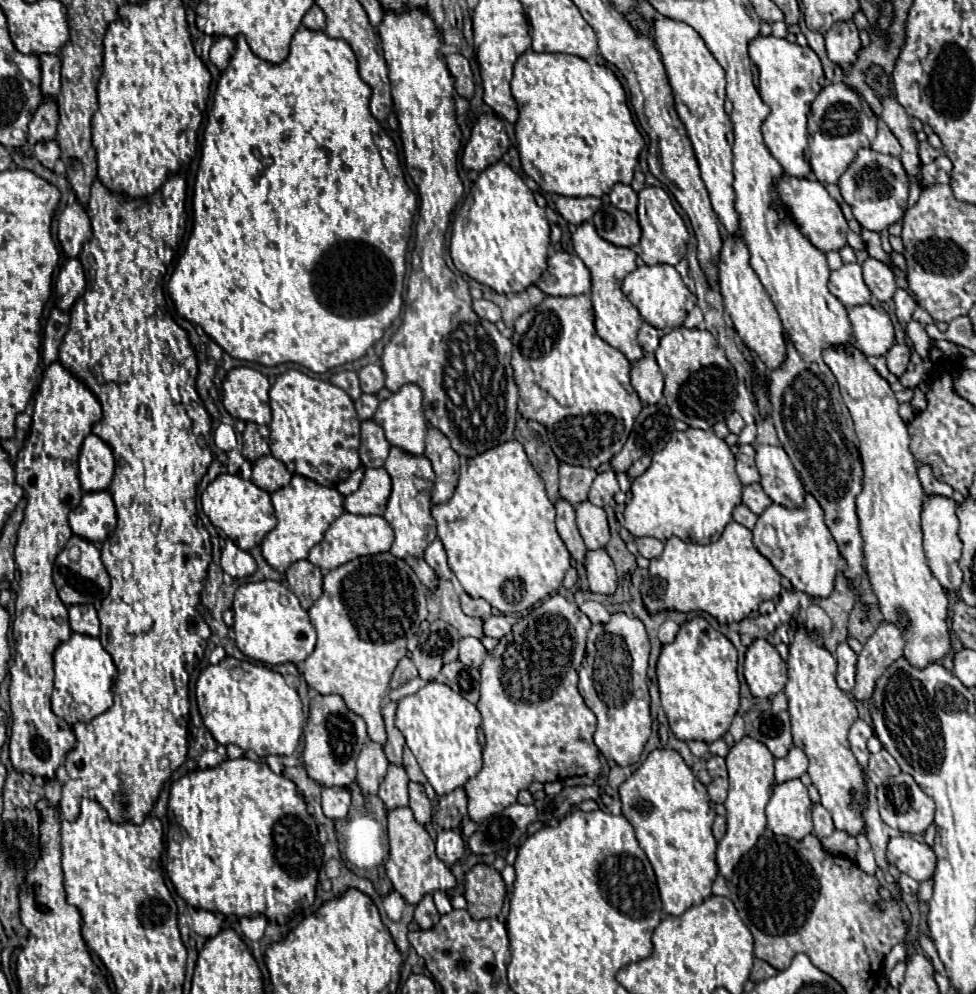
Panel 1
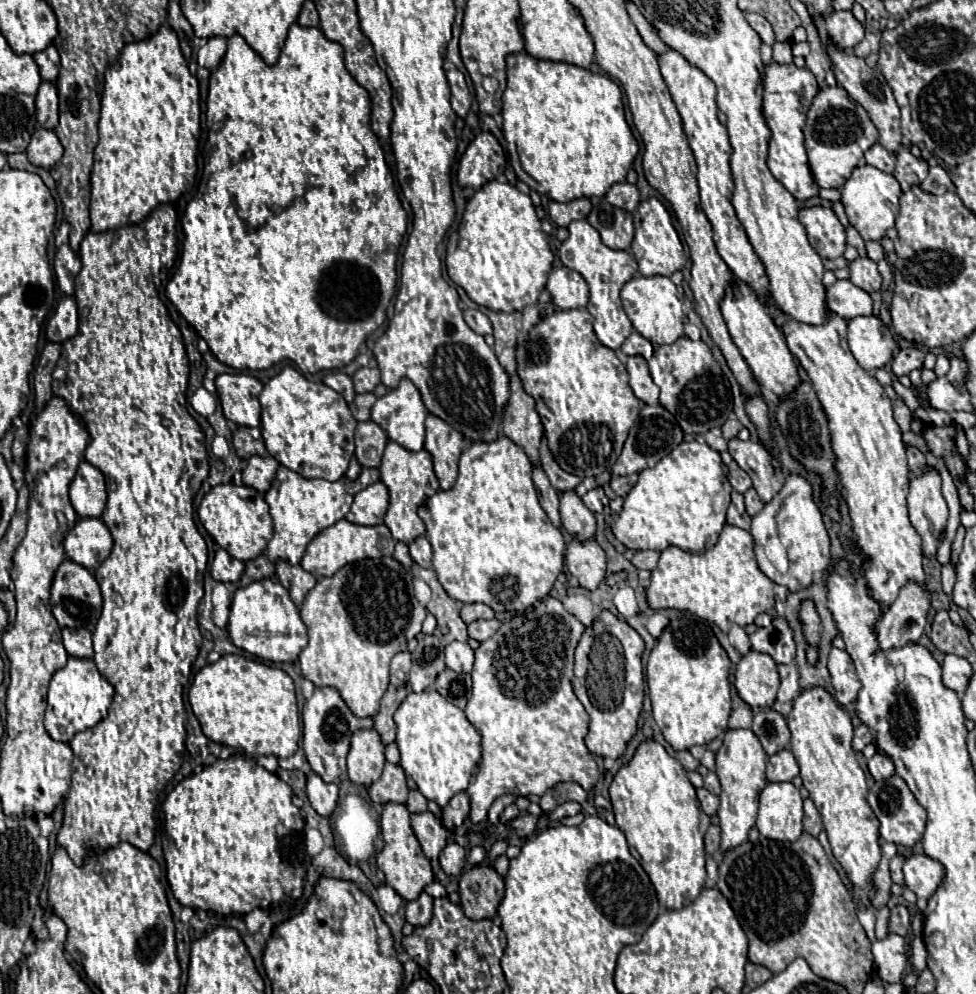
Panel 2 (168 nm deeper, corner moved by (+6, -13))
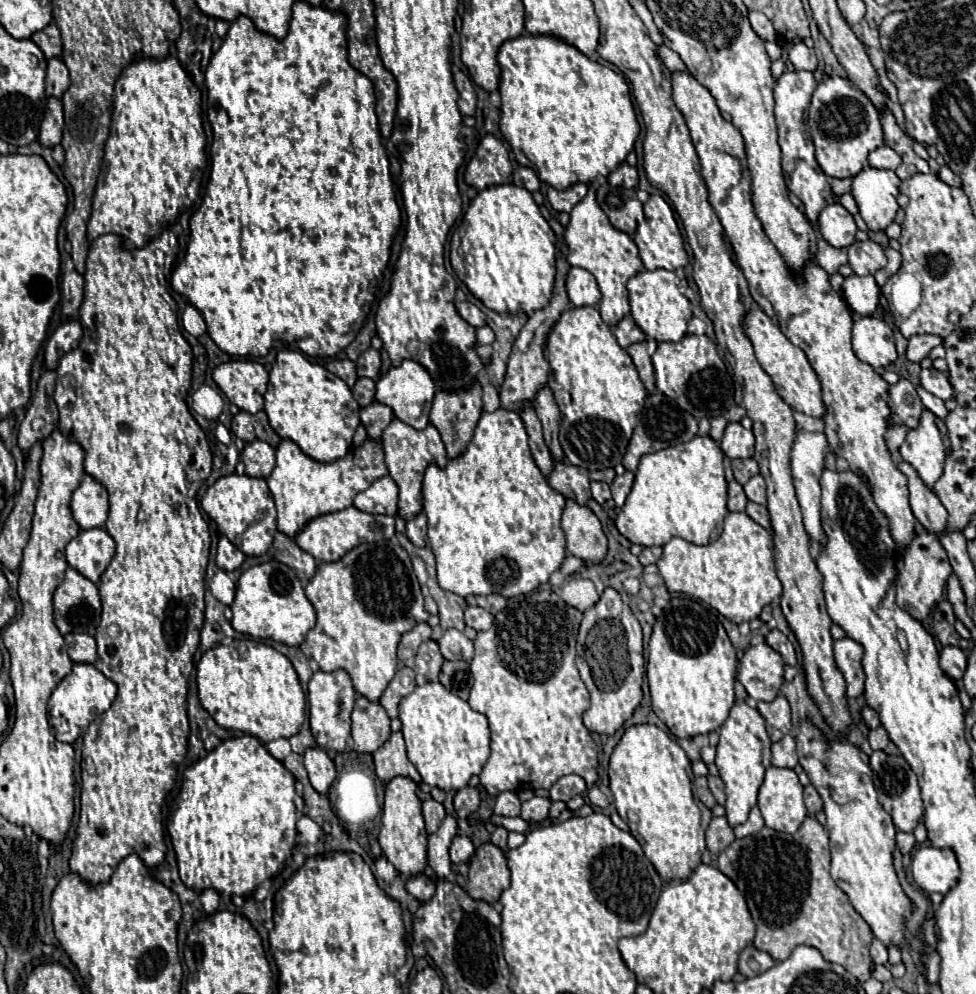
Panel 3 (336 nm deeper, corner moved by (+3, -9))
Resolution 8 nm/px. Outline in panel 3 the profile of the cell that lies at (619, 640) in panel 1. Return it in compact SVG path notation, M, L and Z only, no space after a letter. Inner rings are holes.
M607 587L601 599L583 613L577 635L577 669L591 693L591 707L583 713L583 723L589 731L613 735L635 711L643 693L641 683L645 675L641 625L621 593Z

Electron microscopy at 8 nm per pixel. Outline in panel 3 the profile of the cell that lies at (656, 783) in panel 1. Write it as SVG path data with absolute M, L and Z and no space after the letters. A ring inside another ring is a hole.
M657 725L627 727L609 759L609 787L617 813L631 827L631 833L665 881L669 877L689 877L701 863L705 849L701 811L693 799L689 775L691 761L685 751Z

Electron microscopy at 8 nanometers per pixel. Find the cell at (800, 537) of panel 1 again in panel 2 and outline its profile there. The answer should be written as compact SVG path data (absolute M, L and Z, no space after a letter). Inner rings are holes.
M788 475L784 487L778 491L778 495L764 505L762 513L752 517L752 529L754 537L754 553L758 567L778 585L788 587L792 593L798 589L808 589L814 583L814 573L824 573L830 565L830 537L822 521L822 513L818 505L812 499L812 487L810 483L800 475ZM770 537L778 537L782 547L786 549L788 557L788 569L778 571L774 563L768 559L764 543ZM796 581L796 585L794 585Z

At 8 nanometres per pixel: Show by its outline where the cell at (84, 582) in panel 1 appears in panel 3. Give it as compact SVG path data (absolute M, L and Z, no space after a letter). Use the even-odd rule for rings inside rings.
M75 569L65 571L63 583L57 587L55 597L55 625L61 635L87 633L95 635L101 621L101 601L95 583L85 579Z

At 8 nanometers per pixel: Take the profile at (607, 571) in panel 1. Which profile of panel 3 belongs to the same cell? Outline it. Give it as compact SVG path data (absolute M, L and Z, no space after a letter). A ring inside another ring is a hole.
M567 499L563 509L563 531L569 553L581 557L587 565L603 561L607 553L607 537L597 515L587 505Z

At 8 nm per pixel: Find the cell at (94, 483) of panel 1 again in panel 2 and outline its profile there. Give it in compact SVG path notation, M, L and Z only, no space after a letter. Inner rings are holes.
M82 461L70 483L70 501L78 517L100 517L106 505L106 485L100 469Z

